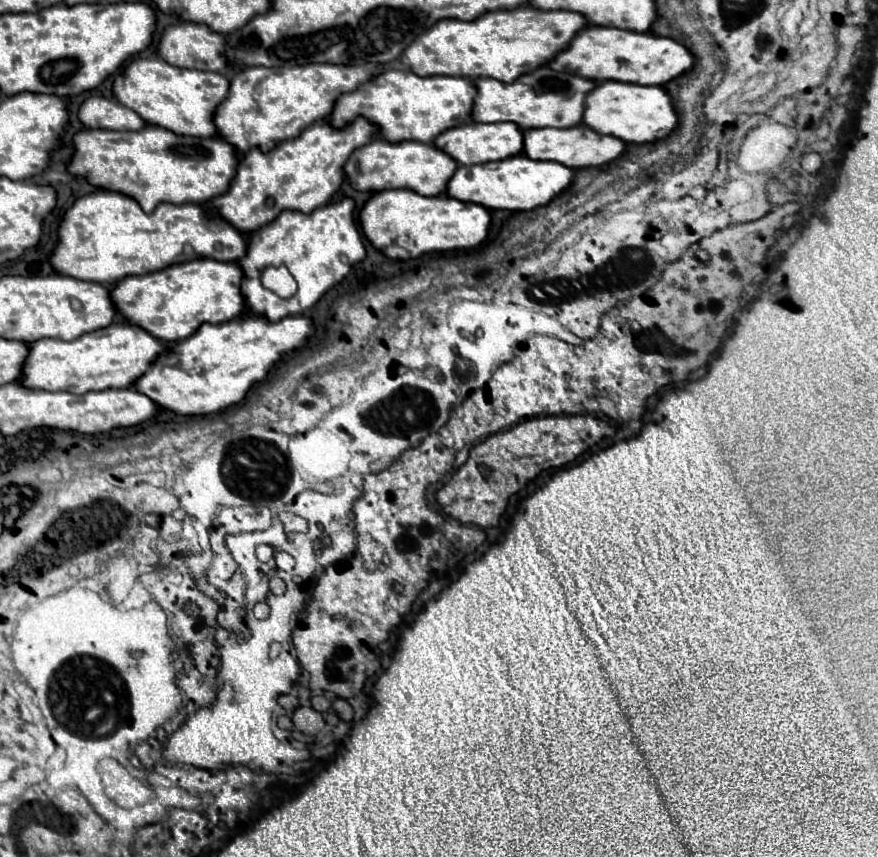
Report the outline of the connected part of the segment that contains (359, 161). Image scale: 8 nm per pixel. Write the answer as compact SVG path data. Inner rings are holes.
M376 137L368 145L356 149L344 167L350 179L350 185L356 191L384 191L384 189L406 187L406 189L418 191L420 195L446 193L446 185L452 179L456 169L458 169L458 163L434 145L420 143L420 141L390 143L382 137L380 139Z

